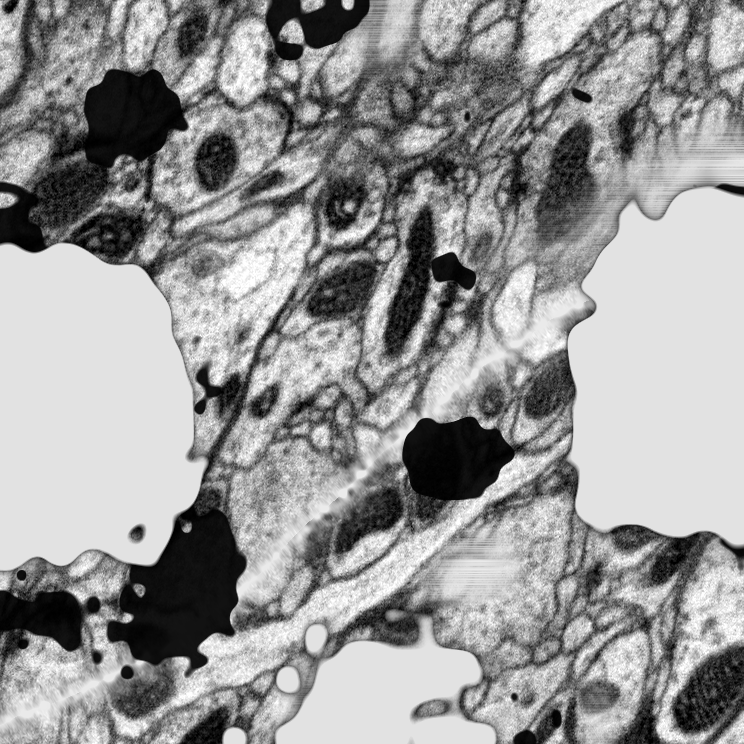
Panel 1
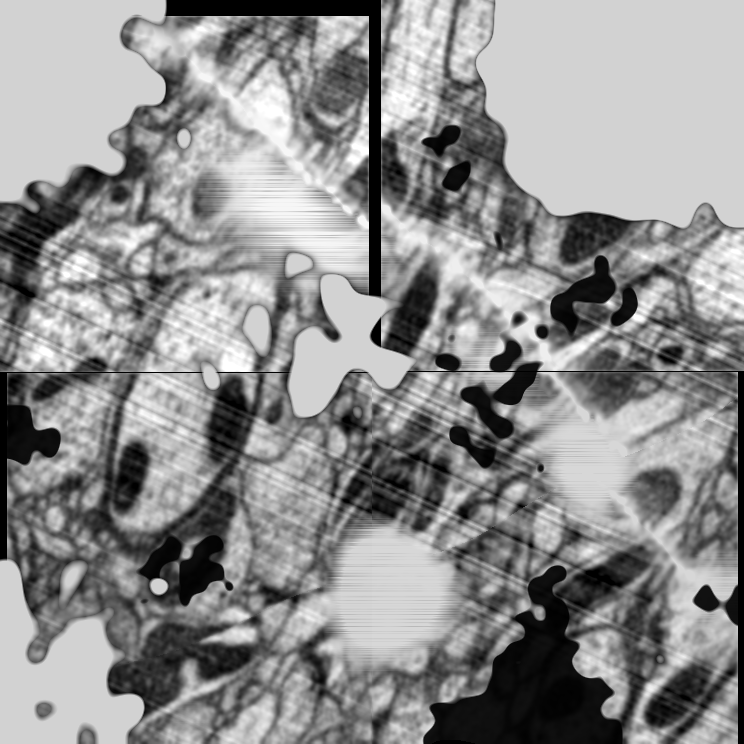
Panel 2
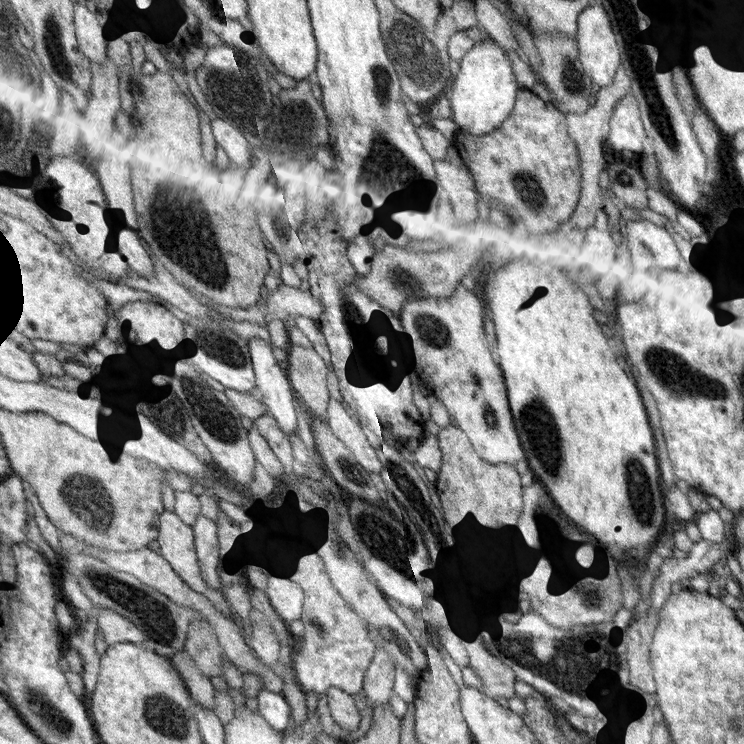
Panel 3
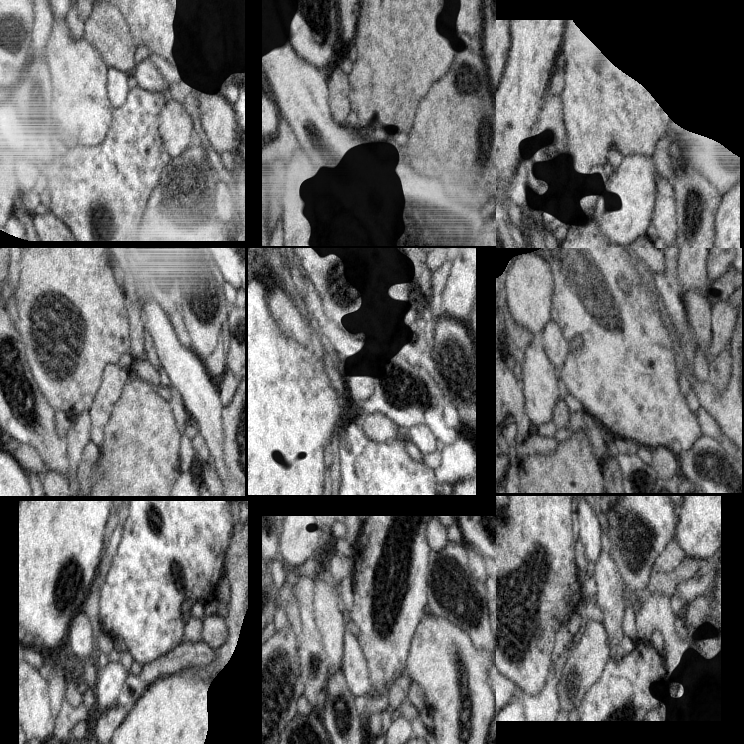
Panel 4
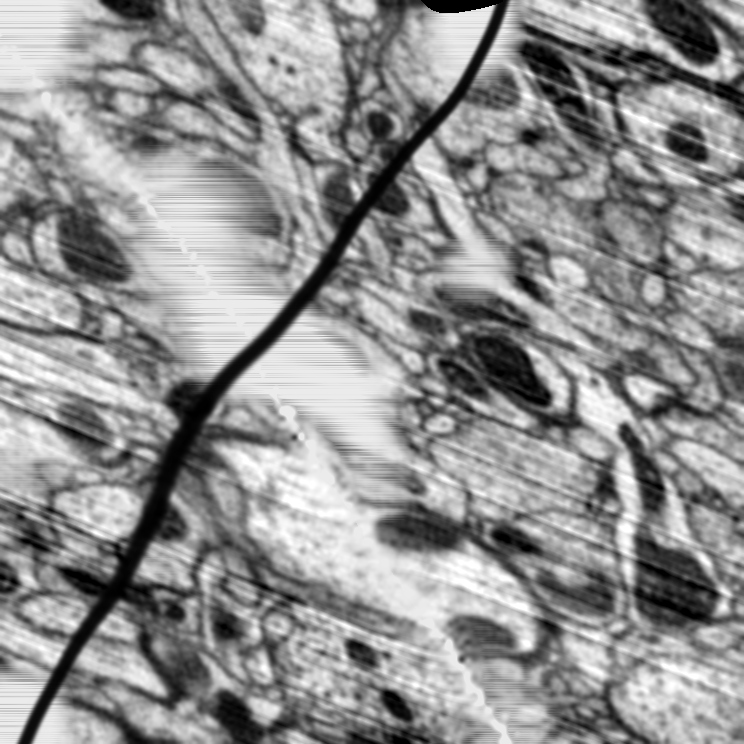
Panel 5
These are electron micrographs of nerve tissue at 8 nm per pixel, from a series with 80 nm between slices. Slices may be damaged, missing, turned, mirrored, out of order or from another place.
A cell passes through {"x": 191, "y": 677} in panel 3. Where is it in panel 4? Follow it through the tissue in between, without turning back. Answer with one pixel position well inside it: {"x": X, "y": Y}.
{"x": 58, "y": 490}

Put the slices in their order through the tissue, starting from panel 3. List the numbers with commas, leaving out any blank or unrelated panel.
3, 2, 5, 4, 1

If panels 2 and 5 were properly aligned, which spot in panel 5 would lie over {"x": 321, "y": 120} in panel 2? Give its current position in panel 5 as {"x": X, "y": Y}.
{"x": 123, "y": 453}

